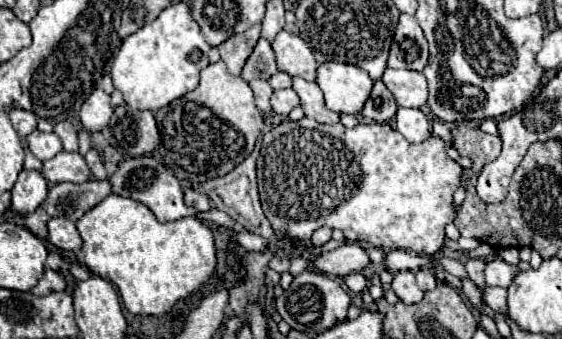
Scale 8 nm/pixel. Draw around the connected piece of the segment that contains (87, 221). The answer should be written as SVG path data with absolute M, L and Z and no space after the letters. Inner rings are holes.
M109 195L89 209L79 221L77 231L83 247L77 259L93 275L109 279L129 313L163 315L179 299L197 291L215 269L215 245L211 229L195 217L173 223L159 223L139 201Z

